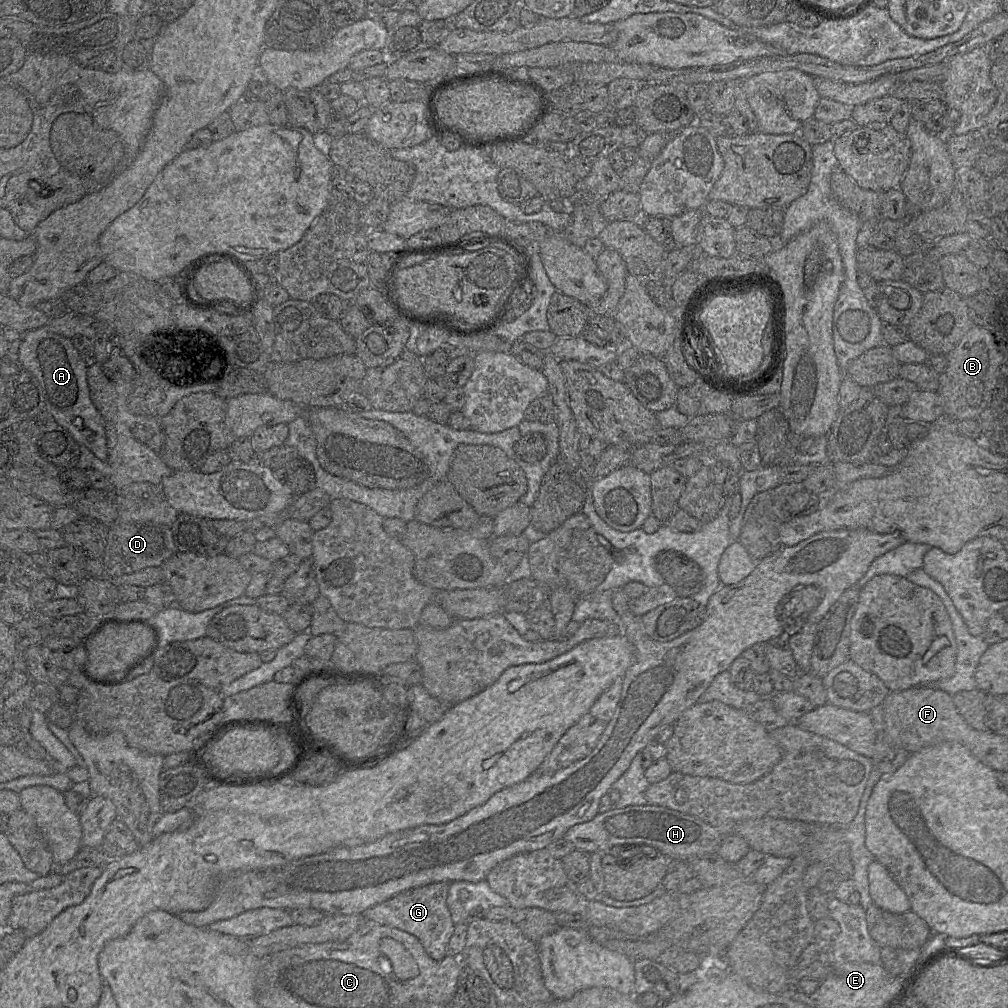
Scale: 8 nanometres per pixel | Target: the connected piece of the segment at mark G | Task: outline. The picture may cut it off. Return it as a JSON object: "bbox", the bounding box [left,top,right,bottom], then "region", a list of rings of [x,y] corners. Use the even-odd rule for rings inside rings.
{"bbox":[362,882,455,961],"region":[[[437,882],[413,888],[374,905],[362,915],[367,924],[392,926],[414,935],[427,954],[439,961],[447,955],[448,943],[455,928],[447,906],[449,886],[448,882]]]}

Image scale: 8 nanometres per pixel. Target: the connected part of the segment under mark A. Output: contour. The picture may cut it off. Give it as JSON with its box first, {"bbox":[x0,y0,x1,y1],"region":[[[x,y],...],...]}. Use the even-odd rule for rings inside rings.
{"bbox":[18,326,108,461],"region":[[[47,326],[30,330],[18,337],[18,359],[23,369],[30,372],[39,382],[45,401],[45,408],[56,422],[65,428],[80,444],[86,446],[97,458],[106,461],[108,457],[106,434],[101,414],[94,406],[87,383],[87,366],[70,339],[51,332]]]}

